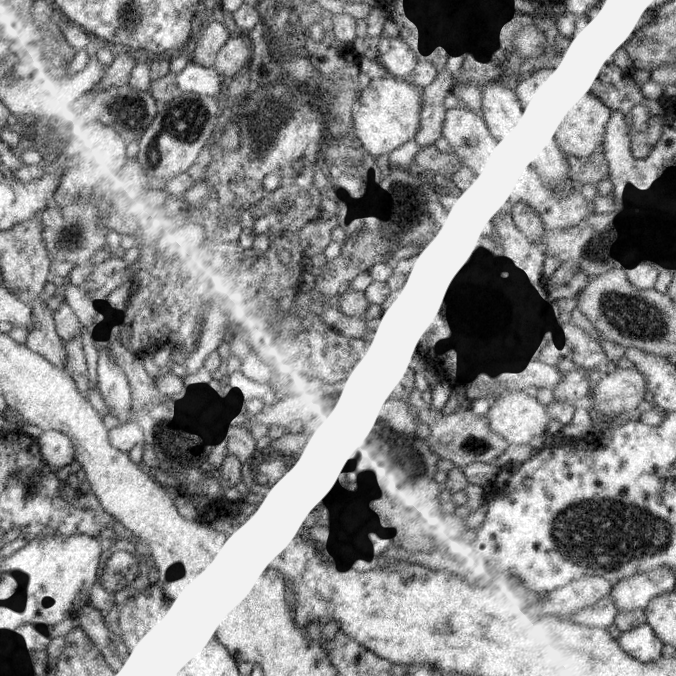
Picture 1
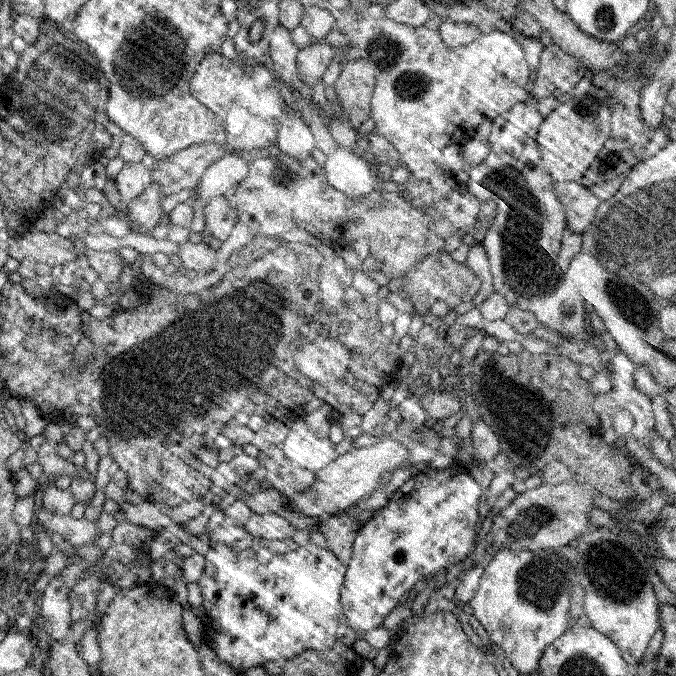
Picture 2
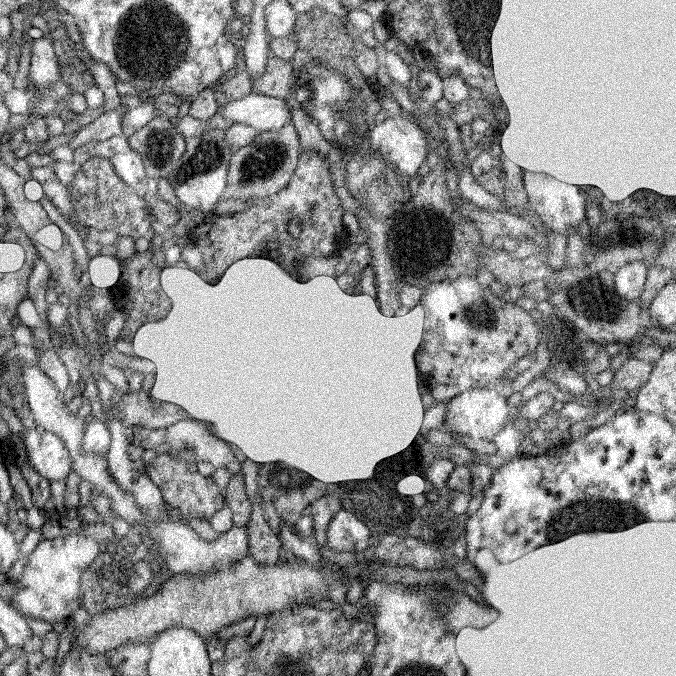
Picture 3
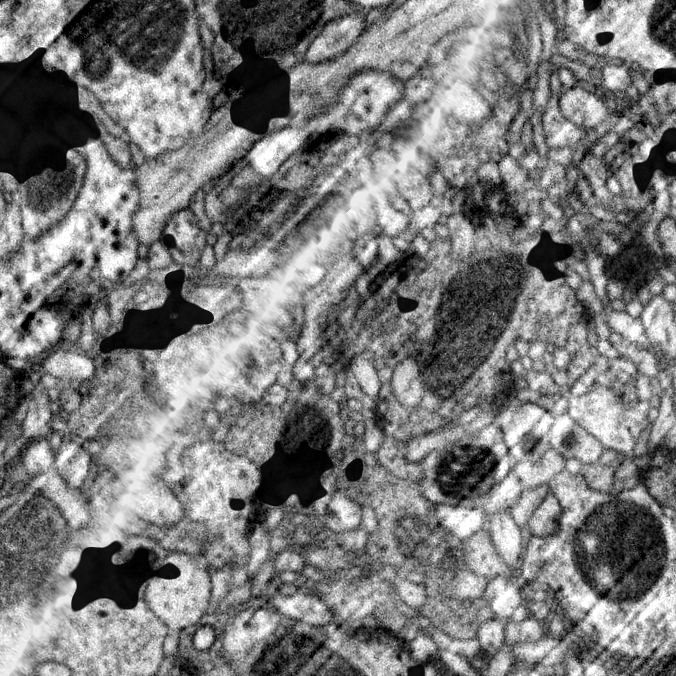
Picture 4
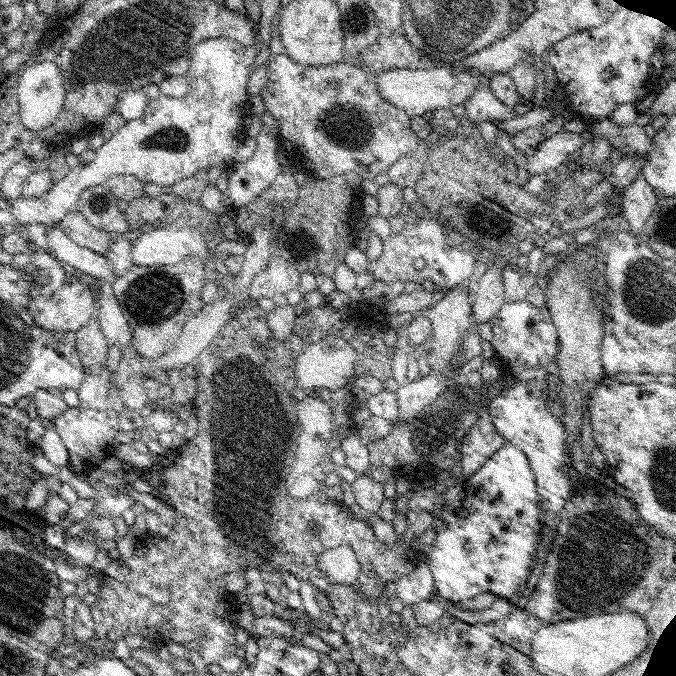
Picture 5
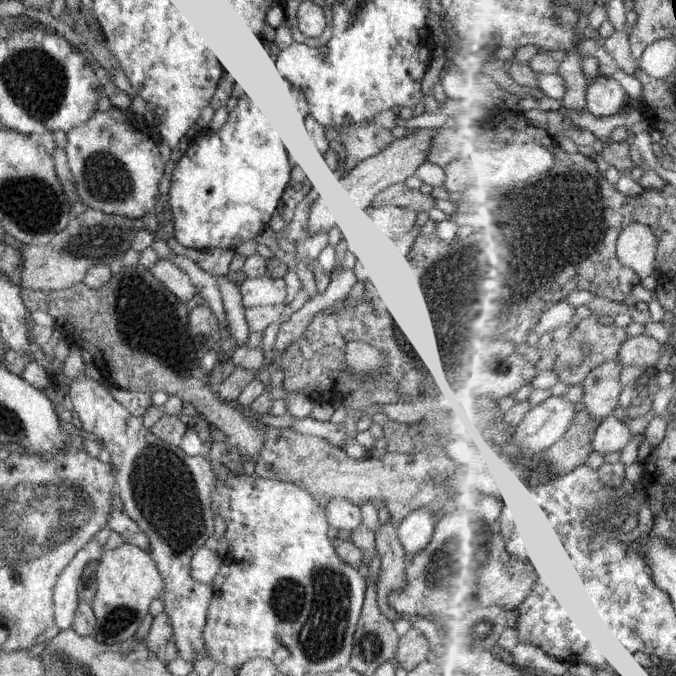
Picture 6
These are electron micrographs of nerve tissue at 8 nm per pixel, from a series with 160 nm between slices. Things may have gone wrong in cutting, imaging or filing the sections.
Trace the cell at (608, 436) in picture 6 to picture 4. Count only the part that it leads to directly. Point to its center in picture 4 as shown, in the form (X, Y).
(598, 412)

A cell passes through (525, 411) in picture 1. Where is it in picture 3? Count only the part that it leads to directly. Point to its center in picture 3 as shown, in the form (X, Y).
(480, 414)

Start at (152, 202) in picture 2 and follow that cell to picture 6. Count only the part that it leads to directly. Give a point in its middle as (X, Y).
(601, 392)

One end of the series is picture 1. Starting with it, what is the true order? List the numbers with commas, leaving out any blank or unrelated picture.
1, 3, 4, 5, 2, 6

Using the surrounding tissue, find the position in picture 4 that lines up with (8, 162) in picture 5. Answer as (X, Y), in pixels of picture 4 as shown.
(492, 673)

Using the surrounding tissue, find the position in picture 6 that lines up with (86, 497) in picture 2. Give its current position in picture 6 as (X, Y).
(582, 117)

